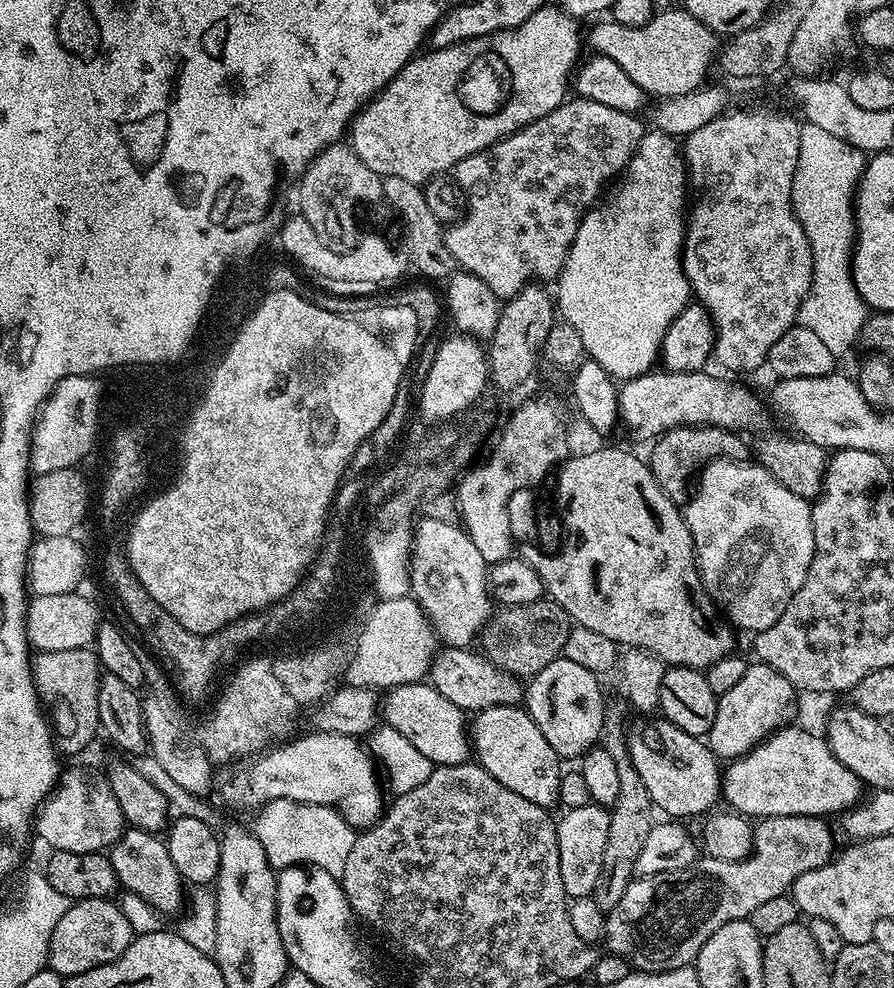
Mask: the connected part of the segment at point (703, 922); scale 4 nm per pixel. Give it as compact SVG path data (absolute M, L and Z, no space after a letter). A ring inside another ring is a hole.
M766 816L755 821L752 829L752 853L745 860L726 862L713 856L698 858L686 870L663 872L633 878L618 906L607 909L602 944L607 951L622 956L638 972L669 972L687 968L702 950L706 938L726 922L747 920L762 902L785 895L793 882L806 870L826 866L834 855L832 828L818 816Z

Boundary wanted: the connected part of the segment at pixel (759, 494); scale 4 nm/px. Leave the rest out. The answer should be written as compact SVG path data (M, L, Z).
M714 460L703 469L703 476L700 489L691 493L682 511L694 538L696 568L704 589L737 629L745 628L749 634L764 632L782 618L782 610L786 610L790 598L794 598L802 582L806 582L814 558L812 504L786 490L762 465L748 460Z

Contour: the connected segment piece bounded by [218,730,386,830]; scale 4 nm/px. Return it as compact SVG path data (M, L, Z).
M315 730L309 731L309 733L309 736L304 736L301 740L291 739L281 746L273 747L271 750L257 755L249 763L253 763L249 768L240 768L237 772L228 772L221 780L219 777L218 790L220 786L221 798L232 808L248 807L253 808L253 810L259 809L269 800L293 800L299 804L330 806L341 812L353 829L363 830L375 824L385 811L386 800L384 804L384 796L380 793L382 780L378 775L377 761L371 751L354 736Z

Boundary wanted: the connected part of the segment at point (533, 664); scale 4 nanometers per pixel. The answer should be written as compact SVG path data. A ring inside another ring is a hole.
M550 598L530 602L526 606L514 606L497 611L492 619L484 625L484 631L478 637L479 647L483 655L494 661L499 668L506 670L511 676L531 678L537 676L550 662L561 659L566 638L570 638L574 621ZM515 632L522 635L512 640Z

